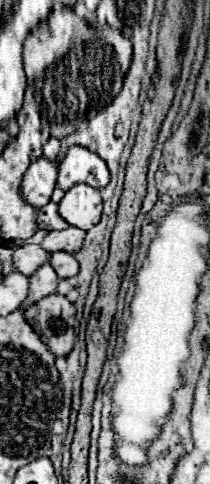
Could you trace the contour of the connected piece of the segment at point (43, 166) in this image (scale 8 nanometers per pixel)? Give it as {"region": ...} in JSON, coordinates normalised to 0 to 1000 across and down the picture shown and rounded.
{"region":[[[181,326],[124,351],[95,380],[95,397],[114,417],[181,434],[238,417],[257,384],[267,384],[267,339],[248,339],[219,326]]]}

